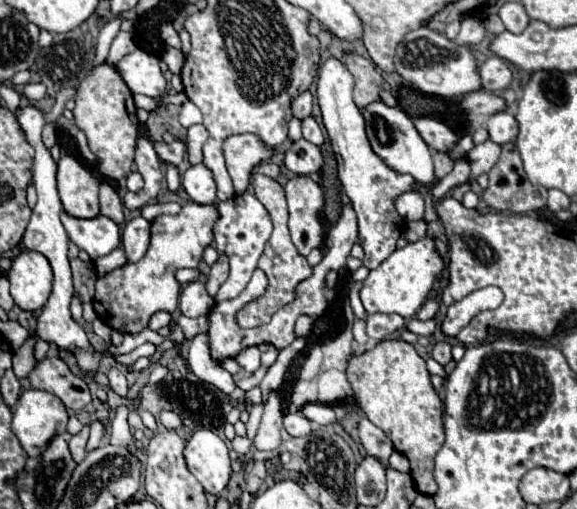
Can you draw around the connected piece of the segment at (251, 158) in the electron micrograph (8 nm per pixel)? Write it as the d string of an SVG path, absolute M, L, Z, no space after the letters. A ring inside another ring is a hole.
M234 134L222 144L228 174L234 180L234 192L242 194L250 184L252 166L272 158L272 150L266 148L254 134Z

